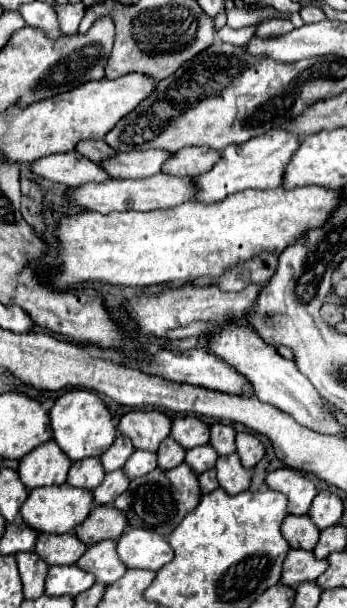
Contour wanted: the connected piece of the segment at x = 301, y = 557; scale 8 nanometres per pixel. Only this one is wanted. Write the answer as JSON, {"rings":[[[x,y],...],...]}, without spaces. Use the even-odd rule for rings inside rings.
{"rings":[[[290,550],[286,560],[284,560],[280,584],[296,588],[302,582],[316,580],[326,568],[328,568],[328,562],[326,560],[316,560],[312,552]]]}

